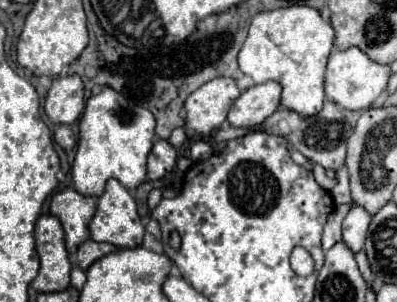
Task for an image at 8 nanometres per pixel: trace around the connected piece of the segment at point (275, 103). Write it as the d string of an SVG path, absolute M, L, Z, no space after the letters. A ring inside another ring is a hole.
M266 81L246 89L232 105L228 123L234 127L250 127L266 121L280 107L282 87L276 81Z

